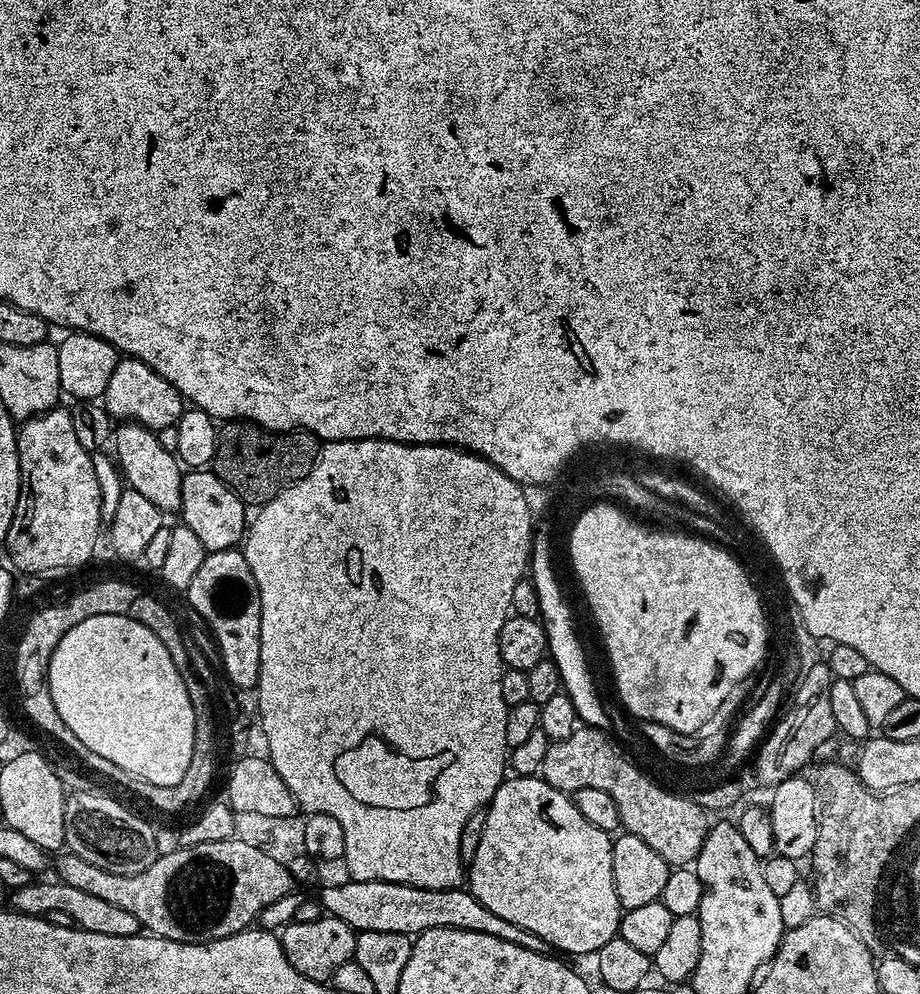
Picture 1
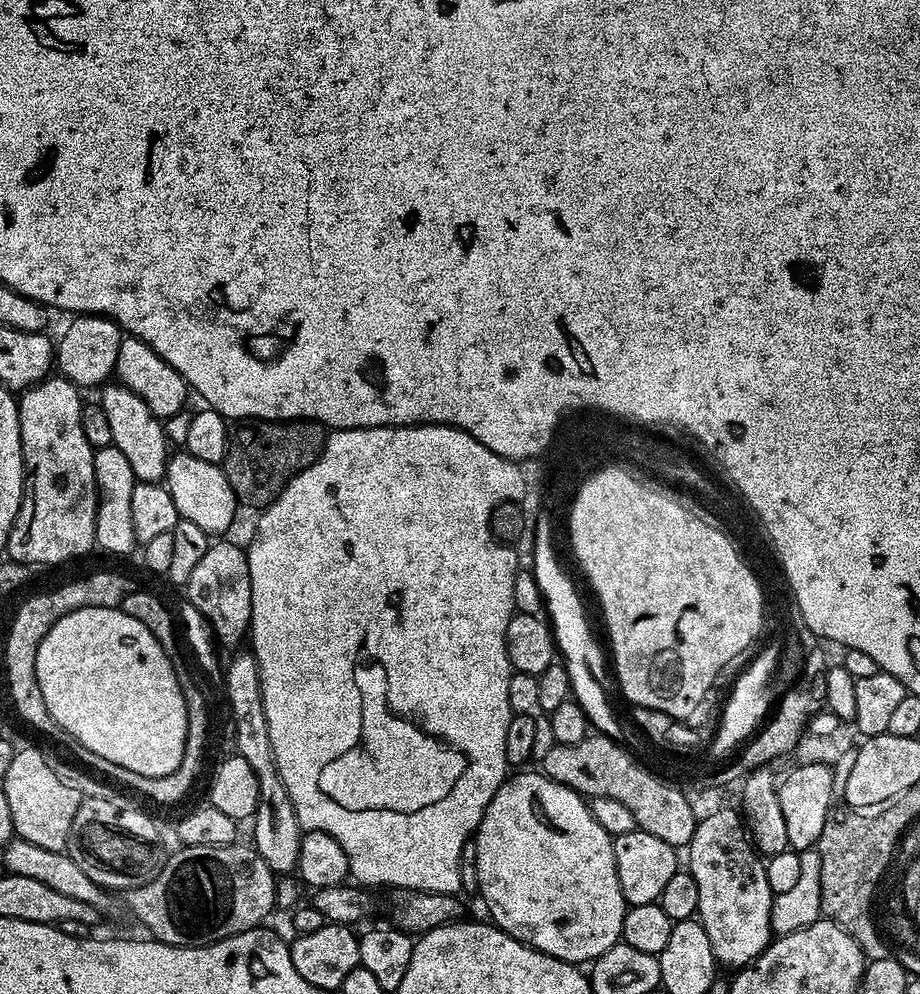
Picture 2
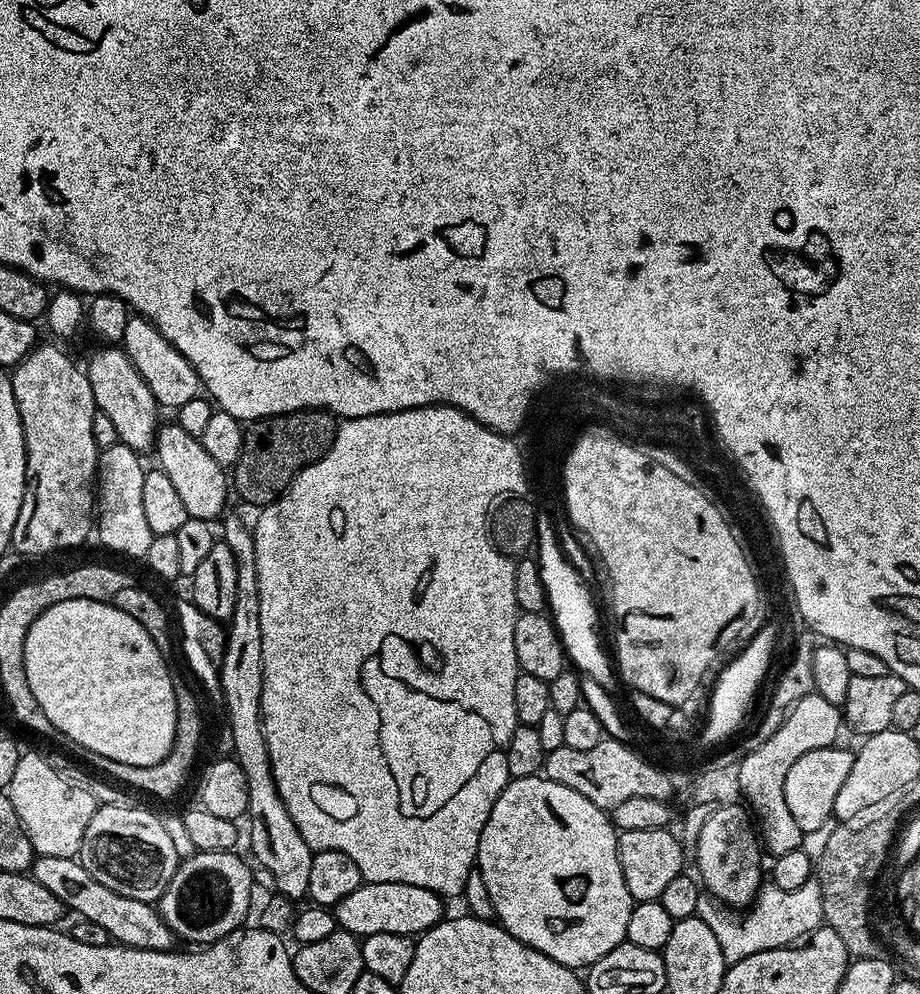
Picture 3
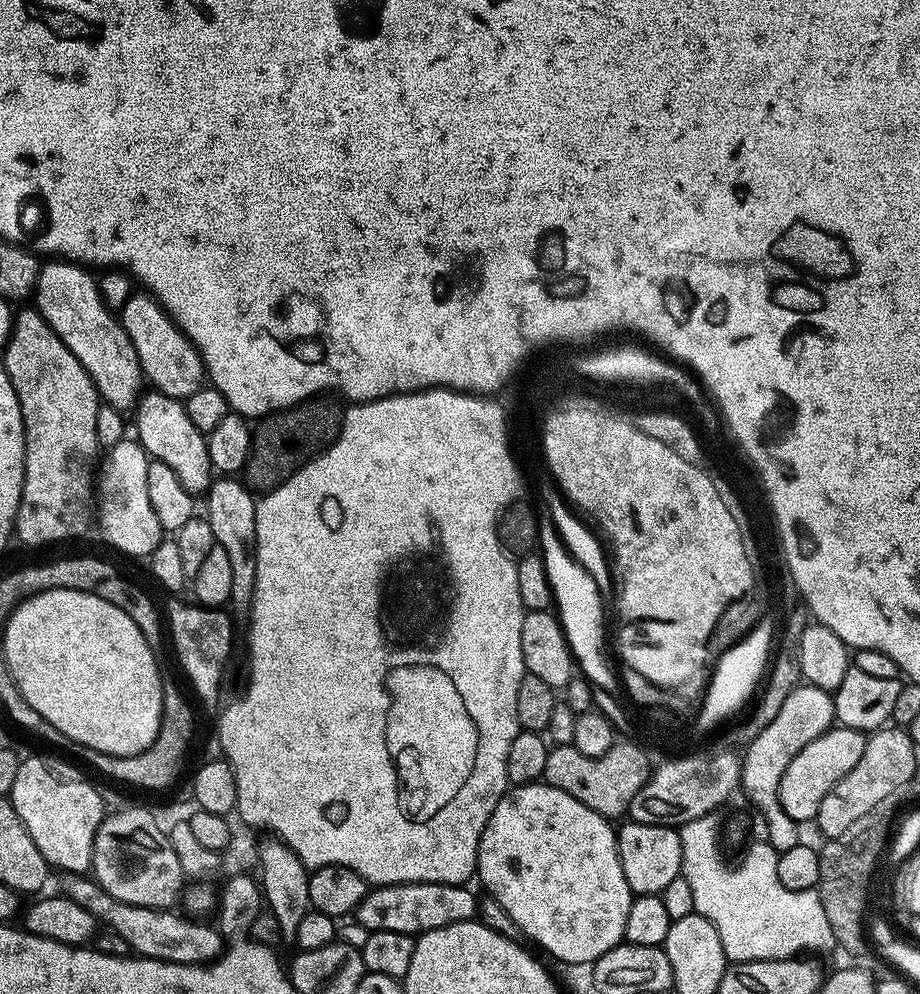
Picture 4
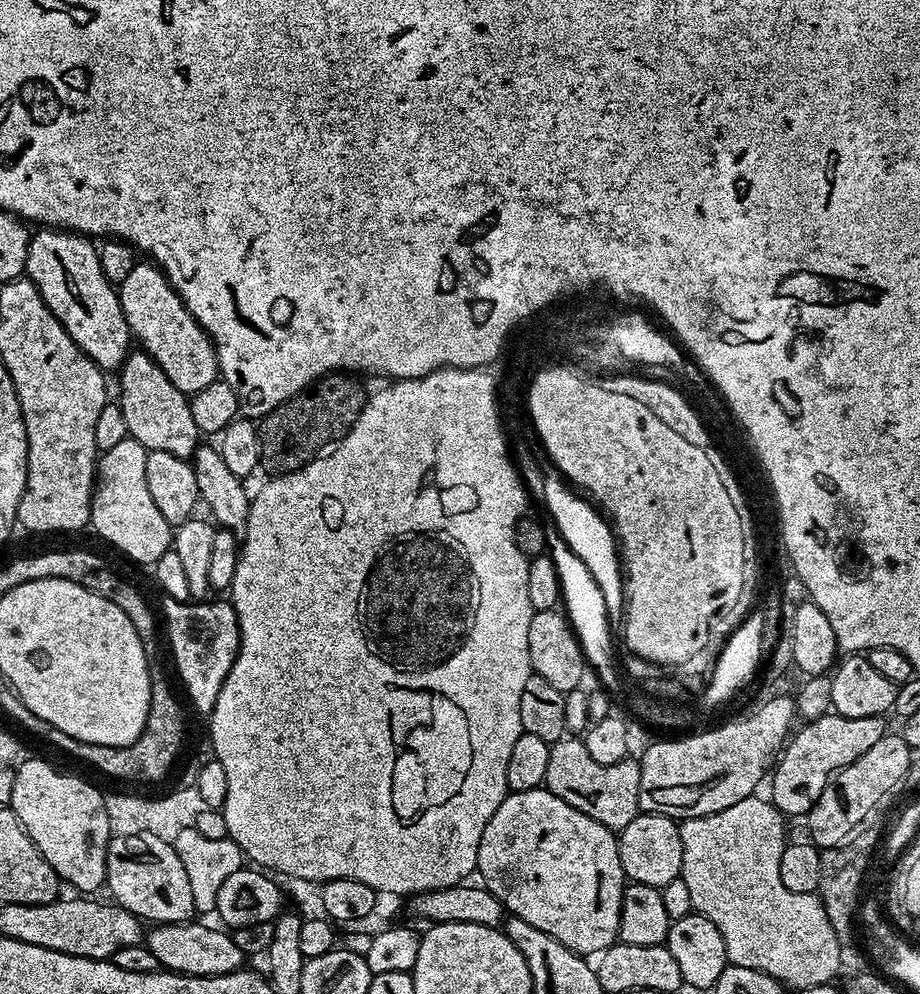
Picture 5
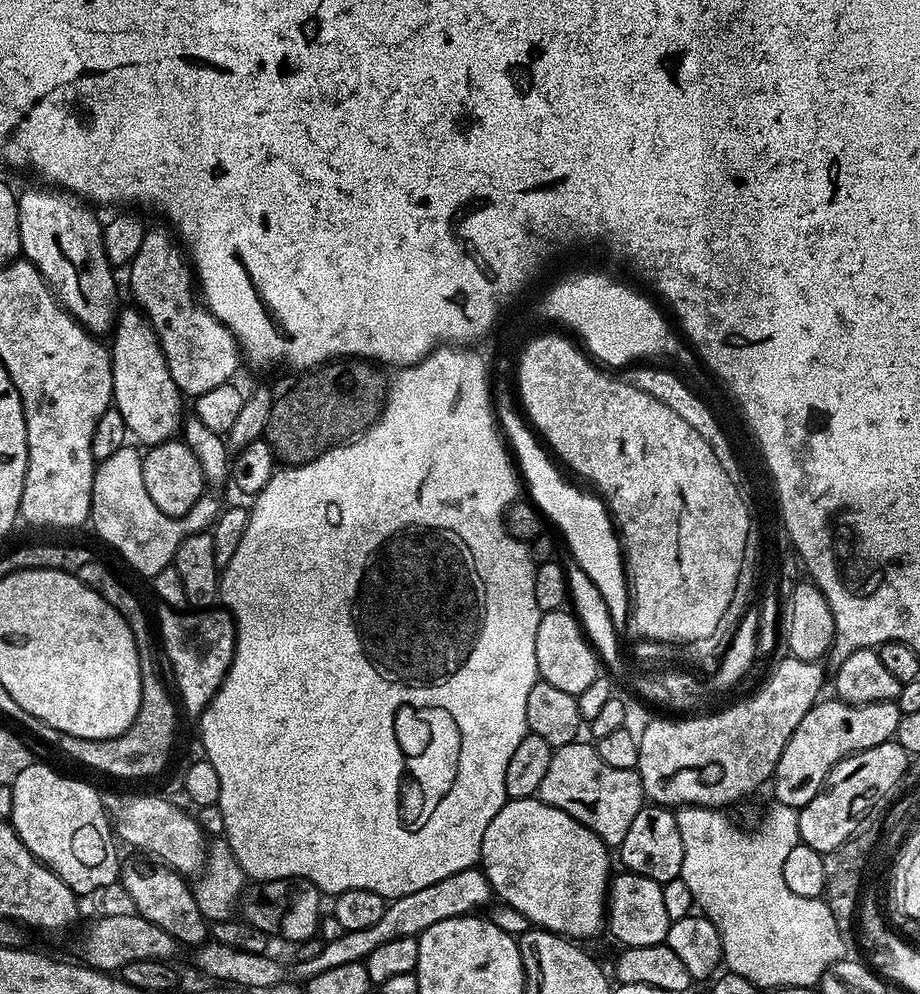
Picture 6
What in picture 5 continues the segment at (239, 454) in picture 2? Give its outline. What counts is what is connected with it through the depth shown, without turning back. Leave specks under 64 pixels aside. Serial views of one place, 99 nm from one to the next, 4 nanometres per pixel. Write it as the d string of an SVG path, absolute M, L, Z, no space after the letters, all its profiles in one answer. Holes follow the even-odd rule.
M329 374L307 394L279 404L274 411L263 417L261 457L266 458L267 463L269 460L276 467L277 473L297 472L299 468L316 459L333 442L343 438L364 408L366 392L360 389L356 380L359 379L348 374Z

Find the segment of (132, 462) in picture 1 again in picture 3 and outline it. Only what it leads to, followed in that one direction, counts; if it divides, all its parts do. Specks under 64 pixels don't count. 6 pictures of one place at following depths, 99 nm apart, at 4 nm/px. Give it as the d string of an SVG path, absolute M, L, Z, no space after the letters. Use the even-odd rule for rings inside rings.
M102 346L94 353L86 365L88 381L94 390L94 402L99 412L106 414L117 430L119 443L125 444L133 451L144 454L151 449L156 442L158 423L156 424L156 412L158 405L154 394L150 394L150 388L146 382L142 382L142 376L134 370L130 358L120 346Z

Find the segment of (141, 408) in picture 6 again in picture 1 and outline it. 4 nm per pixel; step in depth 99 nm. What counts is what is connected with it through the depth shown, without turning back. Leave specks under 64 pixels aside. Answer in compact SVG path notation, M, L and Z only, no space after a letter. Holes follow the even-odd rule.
M188 470L182 478L182 502L178 509L179 519L202 541L210 552L235 548L246 535L246 506L211 470Z

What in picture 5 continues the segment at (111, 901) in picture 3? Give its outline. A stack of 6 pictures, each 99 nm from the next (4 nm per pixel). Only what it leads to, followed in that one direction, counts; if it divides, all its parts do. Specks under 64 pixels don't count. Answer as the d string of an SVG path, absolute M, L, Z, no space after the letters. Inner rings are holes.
M157 924L146 932L146 946L154 954L157 965L169 972L181 972L183 976L221 976L231 972L239 972L245 967L246 955L235 945L231 935L223 927L211 928L208 924Z

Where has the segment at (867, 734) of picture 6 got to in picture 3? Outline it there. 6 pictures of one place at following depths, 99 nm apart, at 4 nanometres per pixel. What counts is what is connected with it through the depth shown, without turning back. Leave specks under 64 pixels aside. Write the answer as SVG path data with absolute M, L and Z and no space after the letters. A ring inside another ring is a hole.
M838 748L812 749L803 754L786 773L785 798L791 817L804 834L825 827L833 819L834 798L838 798L838 790L842 790L842 782L846 782L846 774L850 774L853 749Z

